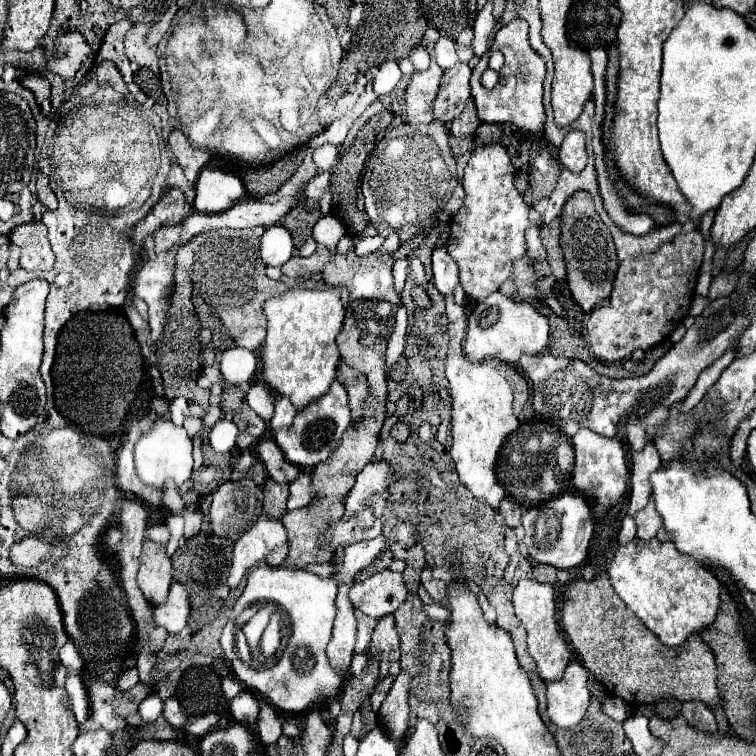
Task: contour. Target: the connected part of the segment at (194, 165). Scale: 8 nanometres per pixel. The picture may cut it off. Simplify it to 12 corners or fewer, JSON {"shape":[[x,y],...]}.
{"shape":[[181,130],[169,134],[169,148],[195,184],[211,152],[195,148]]}

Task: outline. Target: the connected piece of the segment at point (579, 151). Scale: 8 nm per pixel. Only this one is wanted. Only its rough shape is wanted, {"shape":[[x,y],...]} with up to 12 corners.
{"shape":[[571,130],[559,148],[559,160],[571,172],[585,168],[585,134]]}

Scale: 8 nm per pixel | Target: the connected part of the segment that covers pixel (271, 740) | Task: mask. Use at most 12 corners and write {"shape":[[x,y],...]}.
{"shape":[[261,702],[257,732],[261,744],[281,736],[279,718],[269,702]]}

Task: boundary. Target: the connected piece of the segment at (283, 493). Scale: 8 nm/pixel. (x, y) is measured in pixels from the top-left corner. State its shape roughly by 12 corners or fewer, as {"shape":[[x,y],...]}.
{"shape":[[267,478],[263,514],[281,520],[289,484]]}

